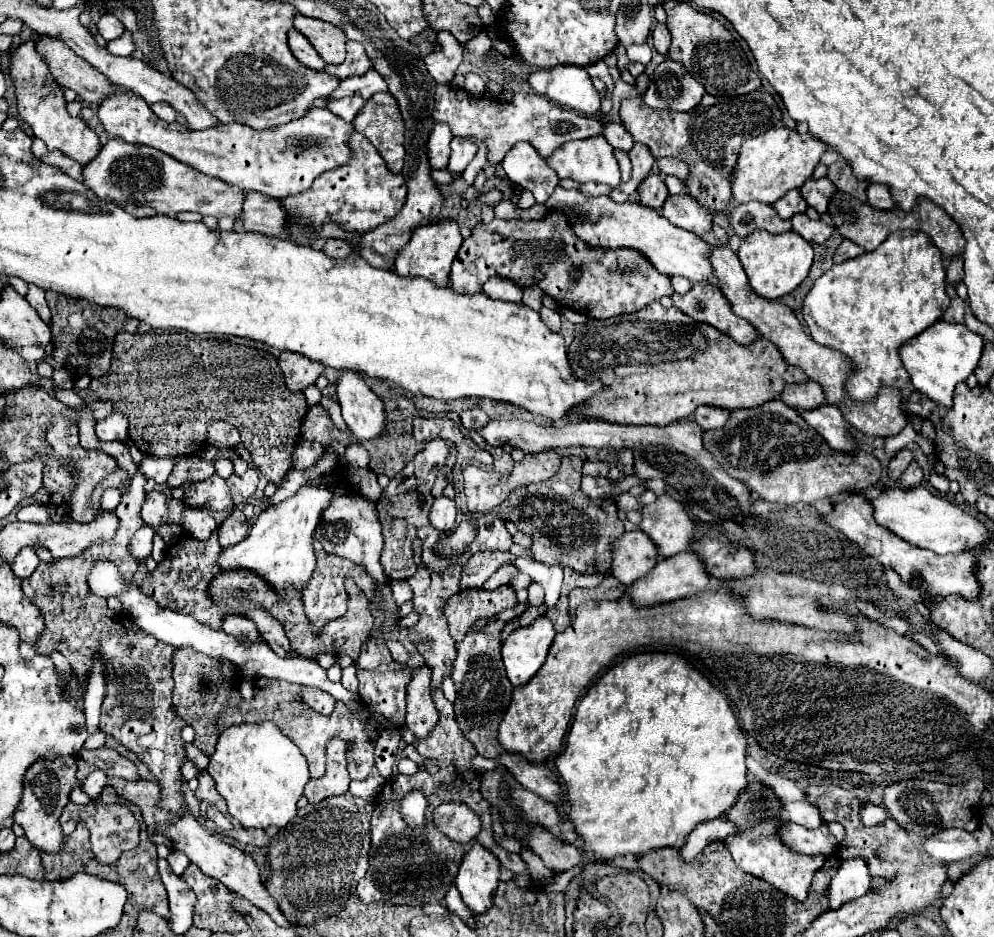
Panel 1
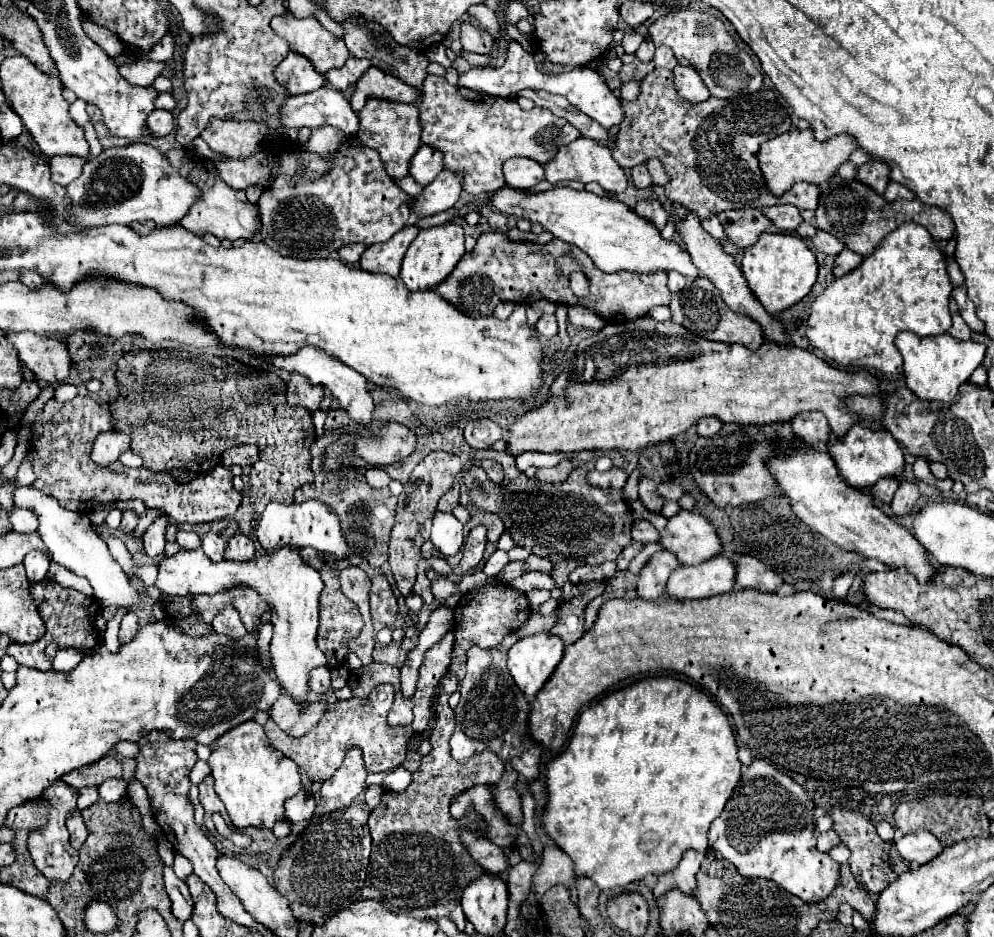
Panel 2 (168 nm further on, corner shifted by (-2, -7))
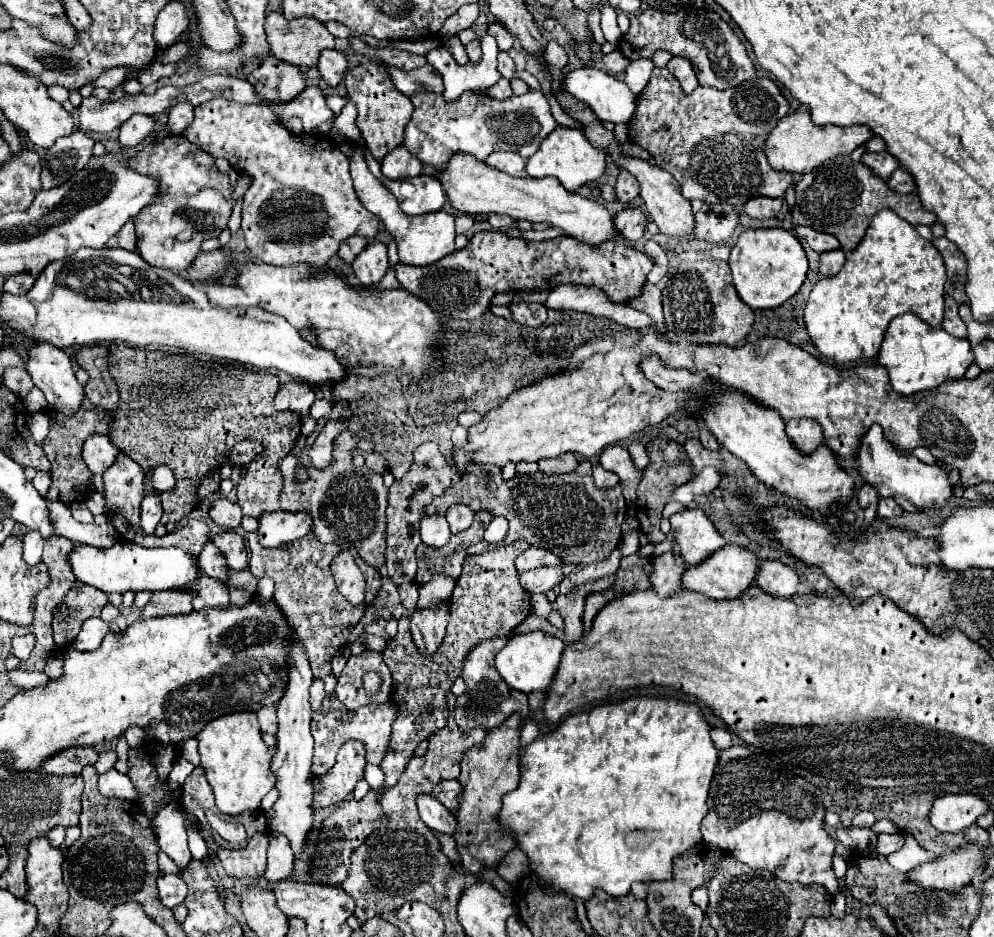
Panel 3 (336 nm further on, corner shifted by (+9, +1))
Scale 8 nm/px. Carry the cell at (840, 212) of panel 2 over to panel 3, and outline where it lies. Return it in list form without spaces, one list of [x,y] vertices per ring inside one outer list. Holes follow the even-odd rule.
[[[835,156],[825,160],[815,170],[803,174],[799,182],[795,184],[797,200],[791,208],[791,222],[795,226],[811,226],[821,232],[829,232],[837,236],[843,250],[851,252],[863,238],[865,230],[869,228],[871,218],[879,210],[893,210],[899,212],[899,218],[907,220],[913,226],[925,224],[931,226],[935,222],[935,214],[927,212],[921,206],[921,200],[917,194],[899,194],[893,192],[885,180],[881,180],[877,174],[873,174],[865,164],[853,162],[851,156]]]

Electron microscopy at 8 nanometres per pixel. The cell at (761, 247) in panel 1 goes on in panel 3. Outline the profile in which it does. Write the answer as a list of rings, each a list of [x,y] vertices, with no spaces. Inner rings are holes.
[[[783,228],[745,230],[737,244],[731,248],[729,266],[739,298],[753,310],[781,306],[785,300],[799,292],[809,268],[803,246],[791,232]]]

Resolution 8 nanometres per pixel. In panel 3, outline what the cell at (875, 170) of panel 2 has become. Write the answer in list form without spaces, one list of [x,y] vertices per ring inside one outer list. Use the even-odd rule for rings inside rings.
[[[865,152],[861,162],[867,164],[877,176],[883,176],[883,180],[887,180],[899,166],[899,160],[889,152]]]

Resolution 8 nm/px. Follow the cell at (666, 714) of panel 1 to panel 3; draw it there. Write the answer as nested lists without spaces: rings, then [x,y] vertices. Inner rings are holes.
[[[632,696],[620,702],[603,702],[597,708],[590,708],[567,716],[551,732],[551,738],[537,736],[529,746],[525,746],[519,754],[519,768],[521,768],[521,784],[515,792],[503,798],[503,808],[497,814],[497,820],[503,832],[513,834],[517,848],[521,848],[531,864],[531,870],[539,876],[539,884],[547,892],[563,892],[577,900],[591,900],[595,888],[605,890],[613,898],[627,896],[633,882],[657,882],[657,880],[671,880],[673,876],[673,858],[687,852],[695,844],[701,842],[701,820],[707,816],[707,796],[709,784],[713,778],[713,768],[717,764],[719,750],[711,744],[709,738],[711,726],[707,724],[705,716],[695,704],[681,702],[677,698],[649,698],[649,696]]]

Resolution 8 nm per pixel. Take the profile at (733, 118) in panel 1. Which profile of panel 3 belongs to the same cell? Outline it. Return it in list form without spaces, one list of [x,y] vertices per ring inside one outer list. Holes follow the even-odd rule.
[[[653,68],[647,88],[637,96],[637,110],[629,122],[629,140],[645,148],[657,160],[657,166],[679,182],[683,198],[701,200],[705,204],[743,206],[755,196],[783,198],[785,190],[793,184],[793,176],[771,168],[765,156],[765,140],[787,112],[789,102],[771,78],[753,78],[731,90],[697,86],[691,94],[685,94],[667,68]]]

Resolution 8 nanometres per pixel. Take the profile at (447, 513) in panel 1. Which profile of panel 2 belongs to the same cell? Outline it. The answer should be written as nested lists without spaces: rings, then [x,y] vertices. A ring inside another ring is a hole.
[[[436,512],[432,520],[432,544],[444,554],[454,556],[458,554],[464,538],[462,538],[462,524],[454,514]]]

